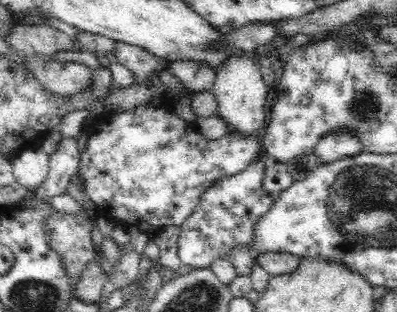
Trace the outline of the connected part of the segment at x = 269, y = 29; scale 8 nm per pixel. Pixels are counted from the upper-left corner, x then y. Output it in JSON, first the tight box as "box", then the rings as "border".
{"box":[225,22,279,51],"border":[[[271,22],[261,25],[247,25],[225,33],[225,41],[233,47],[241,47],[245,51],[255,51],[263,44],[279,38],[279,27]]]}

